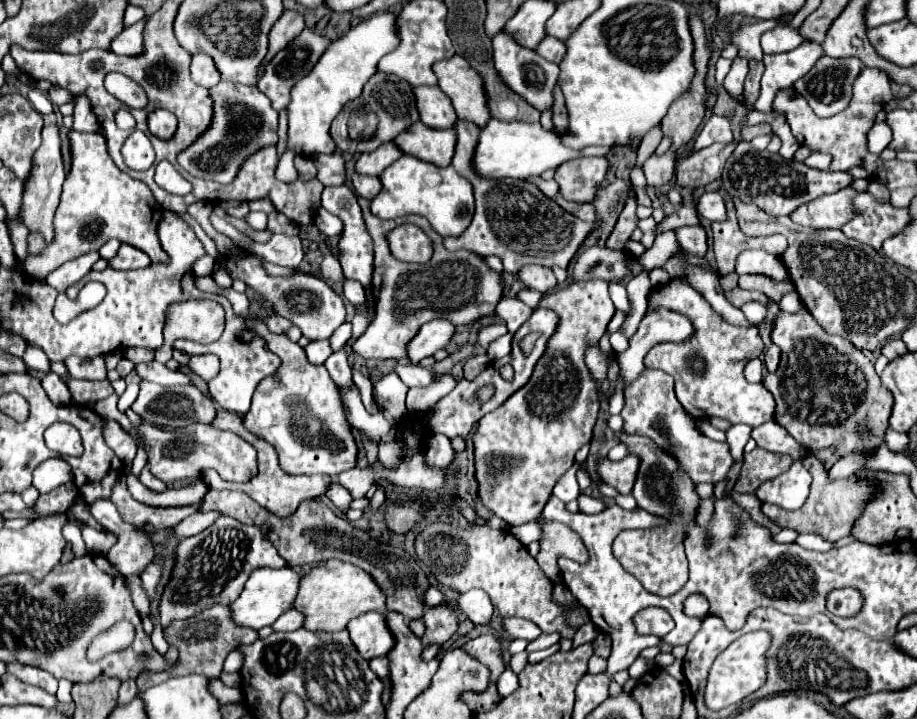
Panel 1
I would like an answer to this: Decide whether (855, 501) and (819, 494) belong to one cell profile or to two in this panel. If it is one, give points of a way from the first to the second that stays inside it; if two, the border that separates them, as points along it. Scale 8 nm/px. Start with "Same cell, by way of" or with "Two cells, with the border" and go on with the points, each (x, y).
Same cell, by way of (839, 495)

